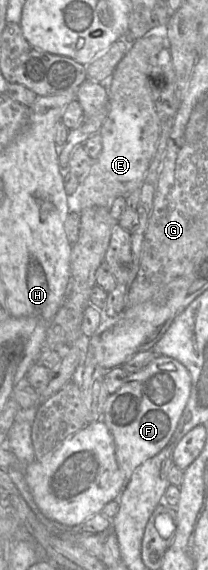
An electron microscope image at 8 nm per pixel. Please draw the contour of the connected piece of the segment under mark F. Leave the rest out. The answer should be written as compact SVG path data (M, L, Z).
M157 356L137 373L129 374L128 381L104 404L104 421L115 442L118 466L125 477L125 486L133 472L143 462L157 455L173 436L191 392L191 376L176 359Z

